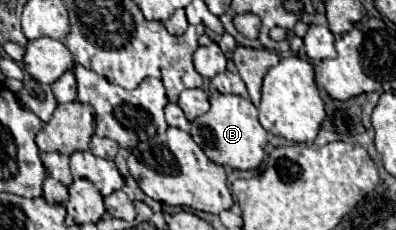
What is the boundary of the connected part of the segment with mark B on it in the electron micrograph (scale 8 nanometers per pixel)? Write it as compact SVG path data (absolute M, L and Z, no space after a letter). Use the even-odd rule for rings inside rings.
M212 94L210 110L192 122L190 130L194 142L204 150L204 154L222 166L230 166L234 170L254 170L264 160L264 148L268 144L268 132L258 122L256 106L234 94Z

